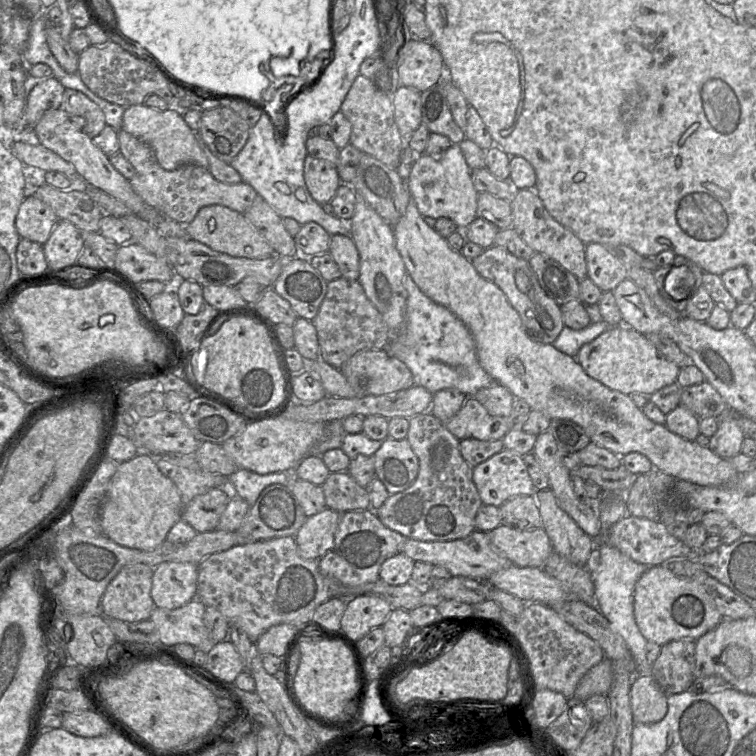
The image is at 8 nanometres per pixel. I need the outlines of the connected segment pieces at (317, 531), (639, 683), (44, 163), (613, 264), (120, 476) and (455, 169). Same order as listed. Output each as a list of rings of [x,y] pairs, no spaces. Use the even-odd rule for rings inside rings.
[[[326,507],[308,517],[295,536],[299,555],[305,559],[320,560],[332,549],[342,514]]]
[[[635,676],[630,688],[634,724],[652,724],[661,721],[667,713],[666,697],[653,676]]]
[[[15,142],[11,148],[11,153],[24,166],[37,167],[45,172],[57,171],[69,178],[73,185],[83,184],[84,179],[71,163],[39,143]]]
[[[602,244],[586,245],[587,274],[603,292],[613,290],[625,279],[628,272],[625,265]]]
[[[139,452],[132,459],[120,463],[113,475],[100,507],[102,533],[114,542],[139,550],[151,550],[166,540],[170,529],[181,519],[183,503],[175,483],[158,468],[154,456]]]
[[[452,144],[440,156],[432,156],[427,153],[416,156],[410,167],[407,187],[423,217],[427,216],[436,220],[449,218],[461,230],[465,230],[478,217],[479,192],[473,184],[470,167],[459,144]]]

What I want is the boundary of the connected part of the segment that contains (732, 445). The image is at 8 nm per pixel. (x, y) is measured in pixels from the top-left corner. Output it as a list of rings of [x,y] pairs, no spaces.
[[[720,417],[718,429],[710,437],[707,446],[713,453],[724,459],[731,459],[741,452],[745,436],[734,417]]]

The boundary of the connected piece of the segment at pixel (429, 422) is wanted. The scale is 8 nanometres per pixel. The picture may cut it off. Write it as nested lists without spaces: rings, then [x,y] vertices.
[[[430,411],[409,419],[406,438],[418,458],[419,471],[413,484],[406,490],[390,494],[378,509],[374,510],[380,521],[388,528],[407,538],[420,541],[453,541],[466,538],[475,529],[475,517],[483,505],[472,480],[472,468],[463,459],[458,440]]]

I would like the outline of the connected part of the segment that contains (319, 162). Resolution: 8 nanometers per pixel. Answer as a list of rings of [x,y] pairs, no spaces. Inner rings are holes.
[[[309,154],[304,161],[304,180],[319,204],[331,202],[342,184],[336,165]]]

